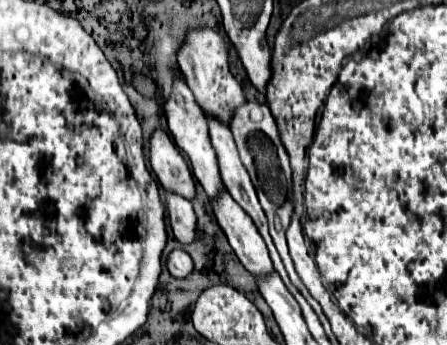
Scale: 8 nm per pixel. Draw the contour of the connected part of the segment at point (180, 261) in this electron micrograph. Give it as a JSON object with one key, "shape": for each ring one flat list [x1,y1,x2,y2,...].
{"shape":[[175,249,175,251,169,255,169,259,167,259,167,269,169,269,169,273,171,273,173,277,185,279,185,277,189,277,191,271,193,271,193,261,191,261,191,257,189,257,183,249]]}

